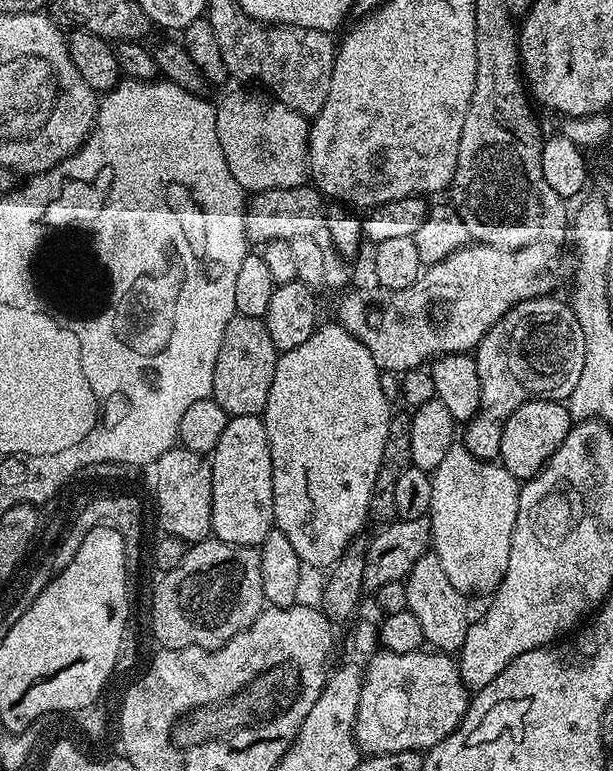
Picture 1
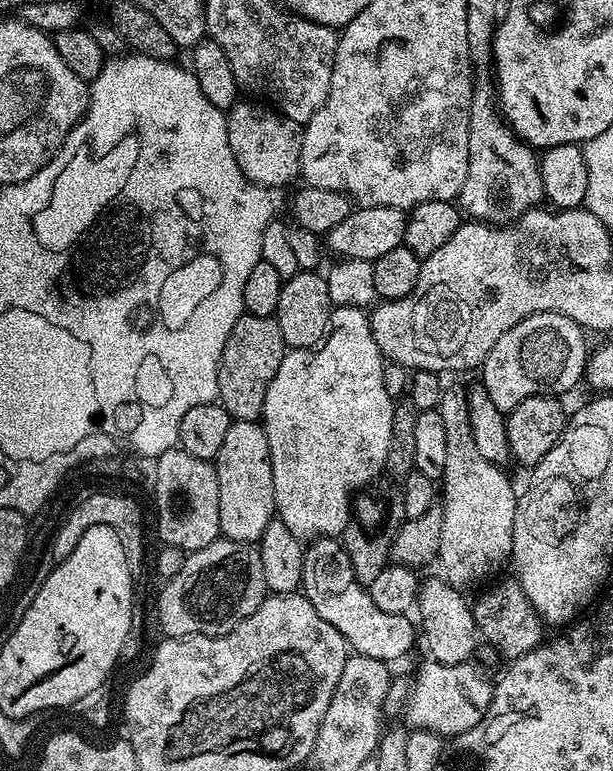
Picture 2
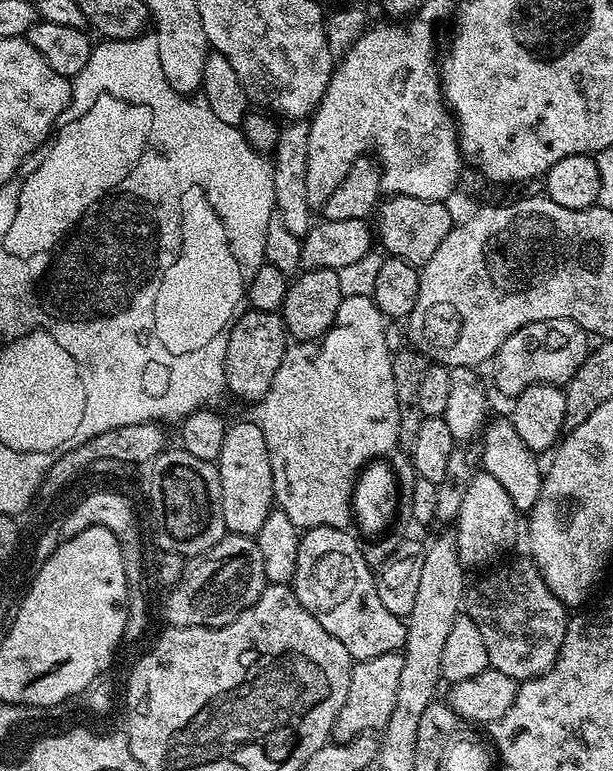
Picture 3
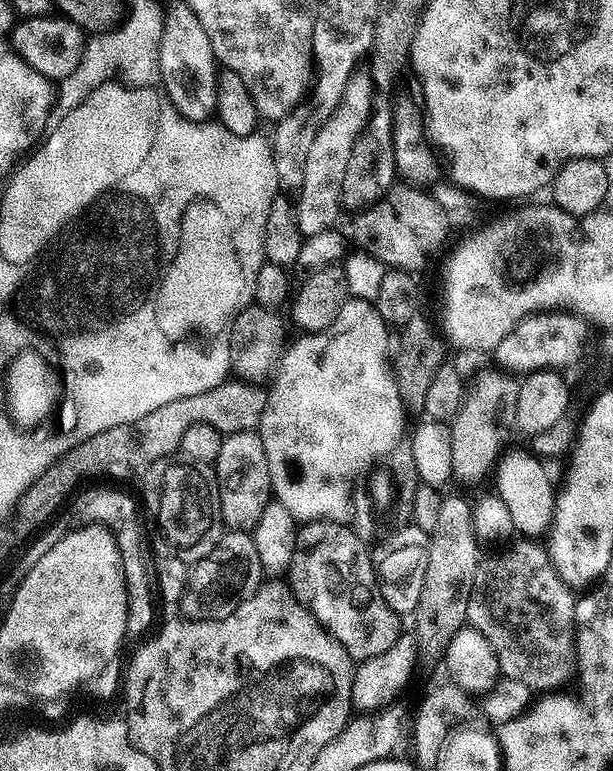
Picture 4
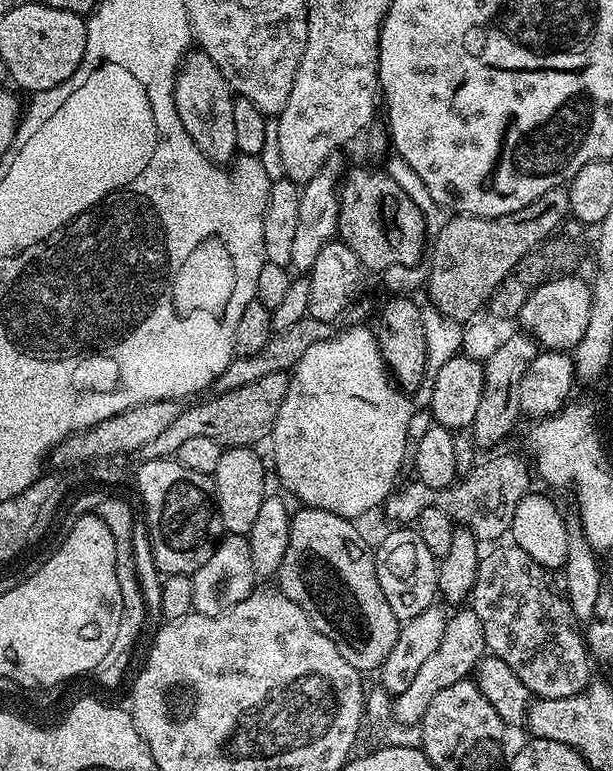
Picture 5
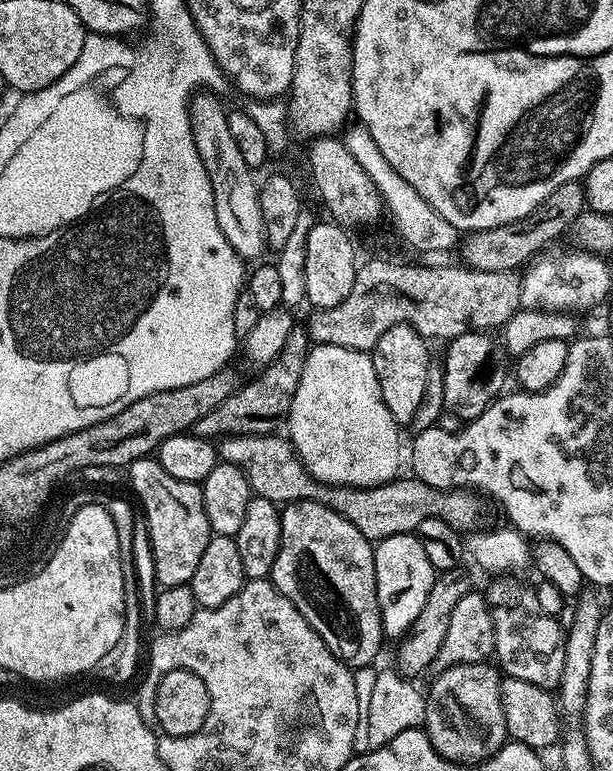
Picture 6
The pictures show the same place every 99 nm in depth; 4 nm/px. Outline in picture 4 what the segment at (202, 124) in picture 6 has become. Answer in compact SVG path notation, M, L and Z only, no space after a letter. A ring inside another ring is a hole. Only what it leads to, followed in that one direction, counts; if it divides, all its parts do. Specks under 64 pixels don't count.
M180 6L173 12L171 9L165 17L164 34L160 39L160 76L178 114L195 124L211 121L217 115L220 74L210 37L206 35L206 30L202 30L202 22L198 22L187 6Z

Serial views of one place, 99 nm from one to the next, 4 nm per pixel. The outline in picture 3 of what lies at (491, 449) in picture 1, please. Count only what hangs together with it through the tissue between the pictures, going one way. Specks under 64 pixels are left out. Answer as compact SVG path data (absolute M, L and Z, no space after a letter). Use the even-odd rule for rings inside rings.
M547 320L530 322L522 326L502 346L490 361L492 380L496 388L507 398L515 398L519 392L535 384L558 384L564 386L590 351L589 333L569 320Z

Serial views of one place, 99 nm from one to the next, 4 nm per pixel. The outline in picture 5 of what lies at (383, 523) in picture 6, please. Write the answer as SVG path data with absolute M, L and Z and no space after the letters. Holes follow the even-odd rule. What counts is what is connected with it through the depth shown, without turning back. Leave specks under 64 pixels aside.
M496 456L493 460L484 460L477 468L470 469L465 476L463 473L446 488L435 489L419 482L411 482L405 488L397 487L384 501L382 512L390 519L397 520L397 525L408 526L419 521L422 510L437 508L459 527L467 528L477 541L503 541L512 531L514 510L518 502L529 491L527 472L530 472L530 464L527 459L524 460L519 460L516 456Z

